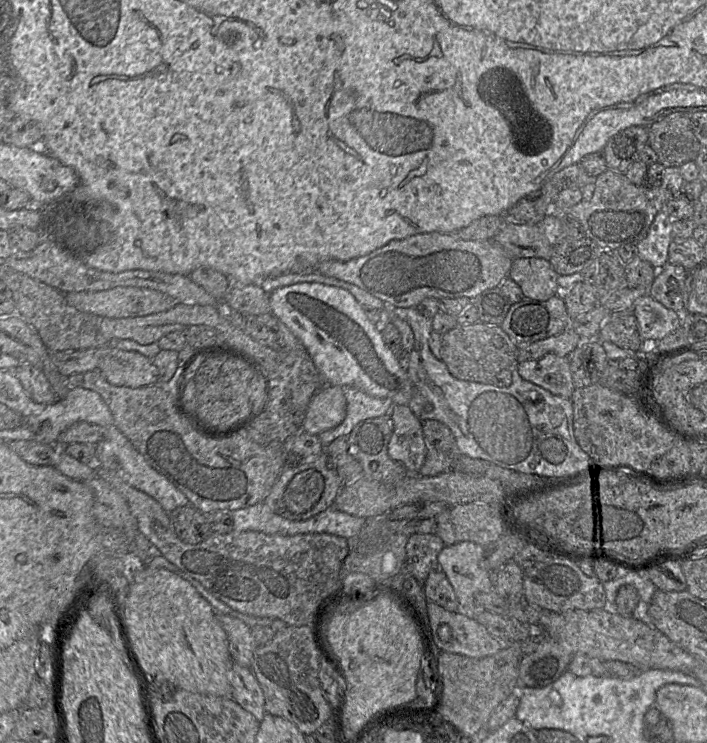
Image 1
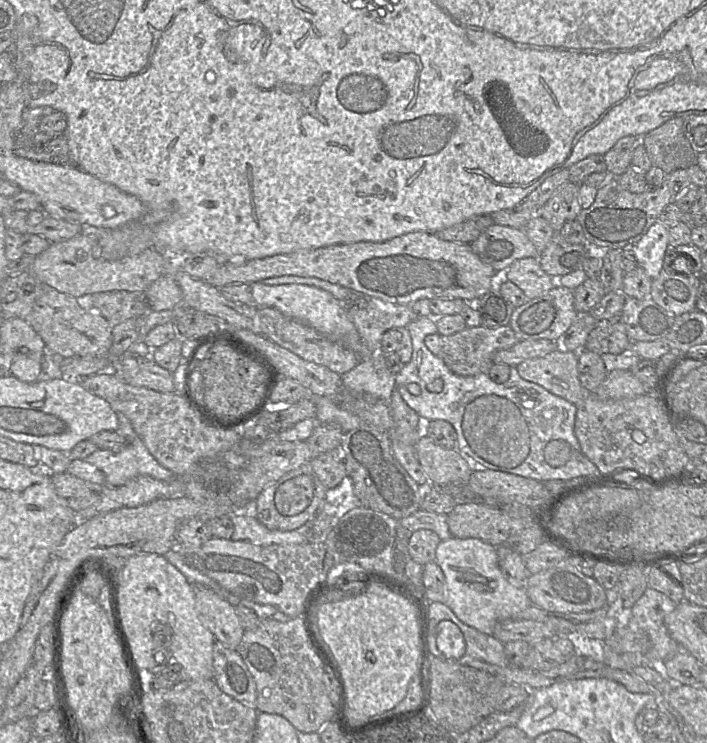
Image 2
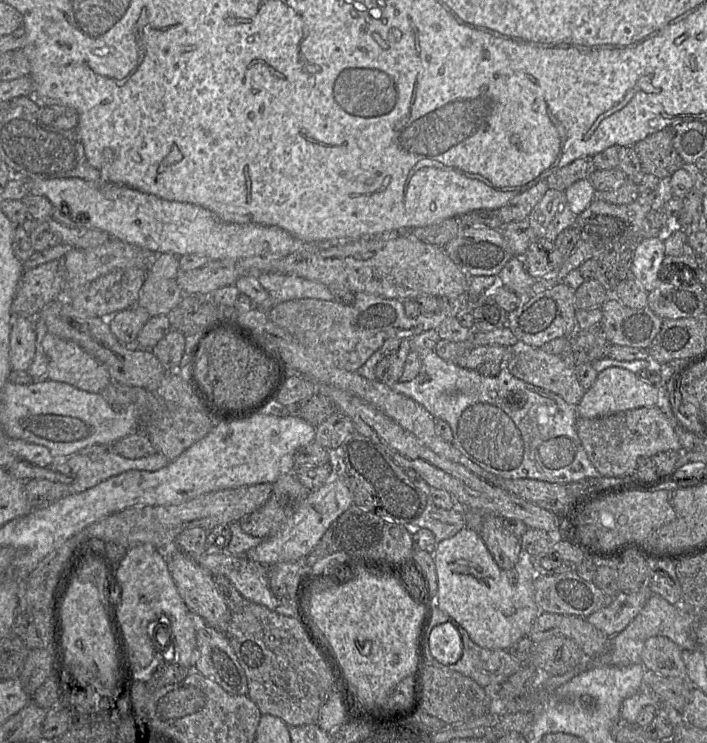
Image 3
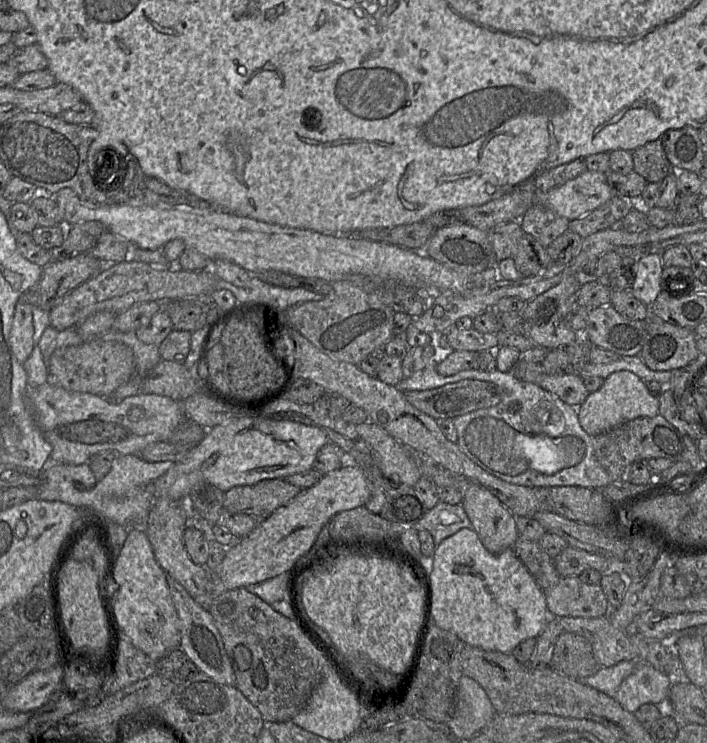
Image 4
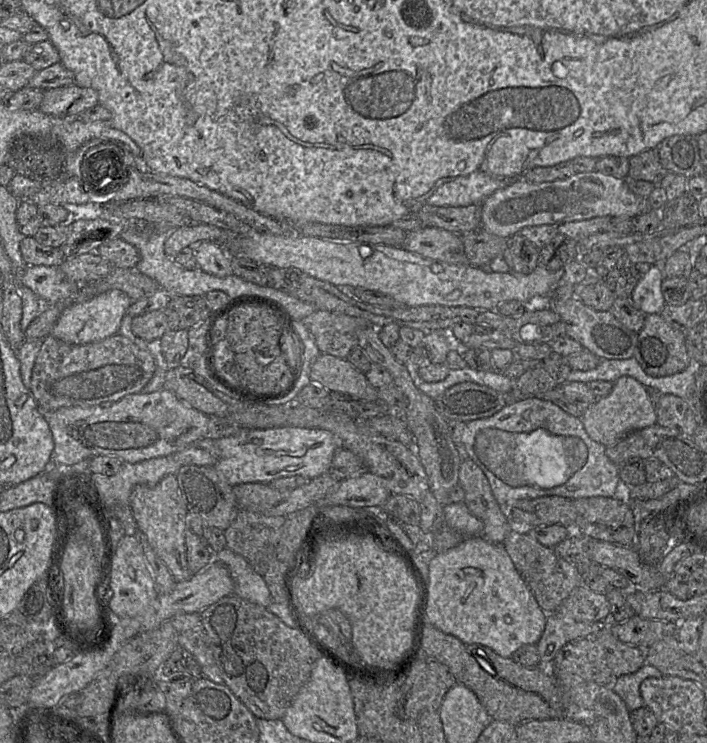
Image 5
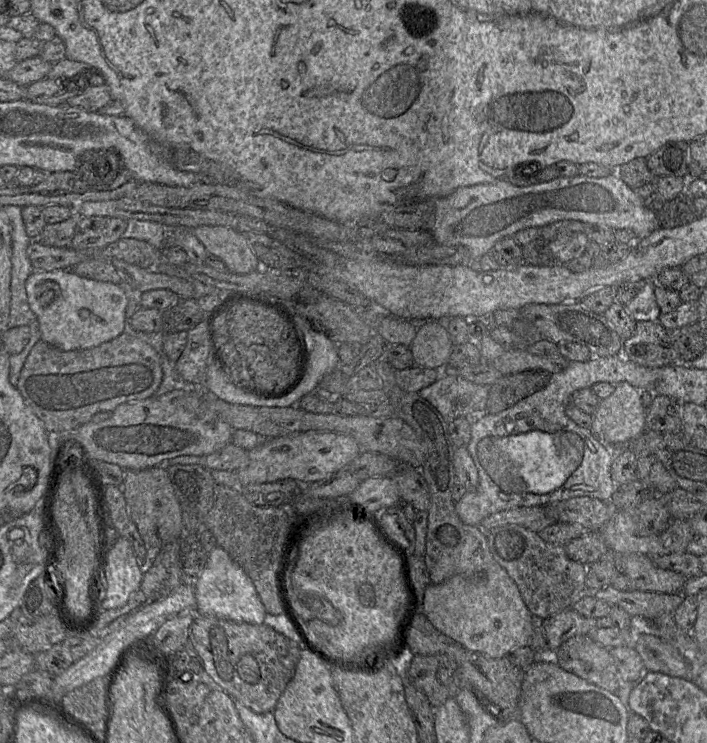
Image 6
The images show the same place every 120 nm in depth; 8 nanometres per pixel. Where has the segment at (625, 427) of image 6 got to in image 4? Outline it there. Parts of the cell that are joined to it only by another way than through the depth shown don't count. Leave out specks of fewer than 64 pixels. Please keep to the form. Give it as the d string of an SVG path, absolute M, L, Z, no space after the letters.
M618 371L608 376L602 387L589 393L586 400L577 408L578 420L590 436L601 435L627 421L640 417L655 417L659 414L658 396L652 395L645 382L630 371Z

